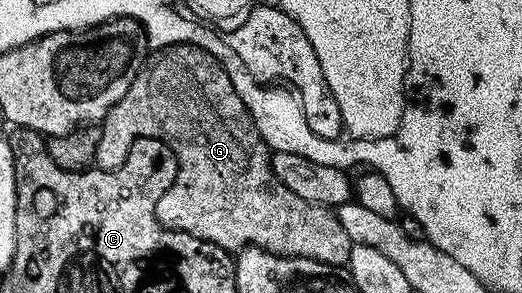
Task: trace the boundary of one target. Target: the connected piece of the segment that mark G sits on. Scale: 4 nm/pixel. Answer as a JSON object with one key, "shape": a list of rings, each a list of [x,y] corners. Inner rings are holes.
{"shape":[[[169,44],[168,47],[151,51],[147,55],[146,63],[143,64],[141,70],[136,74],[132,86],[128,86],[128,94],[124,94],[124,98],[120,98],[120,102],[116,102],[116,106],[112,106],[110,115],[105,116],[100,121],[102,130],[100,134],[100,146],[96,146],[98,160],[101,160],[101,165],[106,170],[119,168],[128,158],[130,147],[136,138],[140,138],[141,136],[160,138],[176,154],[176,158],[178,159],[176,182],[172,182],[172,186],[162,195],[160,202],[156,202],[158,221],[166,228],[171,228],[177,232],[187,232],[196,238],[207,240],[227,250],[241,250],[248,247],[263,248],[269,252],[275,252],[277,256],[299,256],[300,258],[319,260],[325,264],[349,265],[351,243],[348,233],[344,230],[344,226],[340,226],[337,215],[322,204],[313,204],[304,198],[298,197],[296,194],[292,194],[292,190],[288,190],[288,186],[284,186],[284,182],[280,182],[276,178],[276,174],[270,165],[272,149],[262,141],[262,137],[253,125],[249,113],[248,106],[242,103],[240,94],[236,94],[236,86],[232,86],[232,78],[228,78],[224,66],[207,48],[201,48],[199,44]]]}

